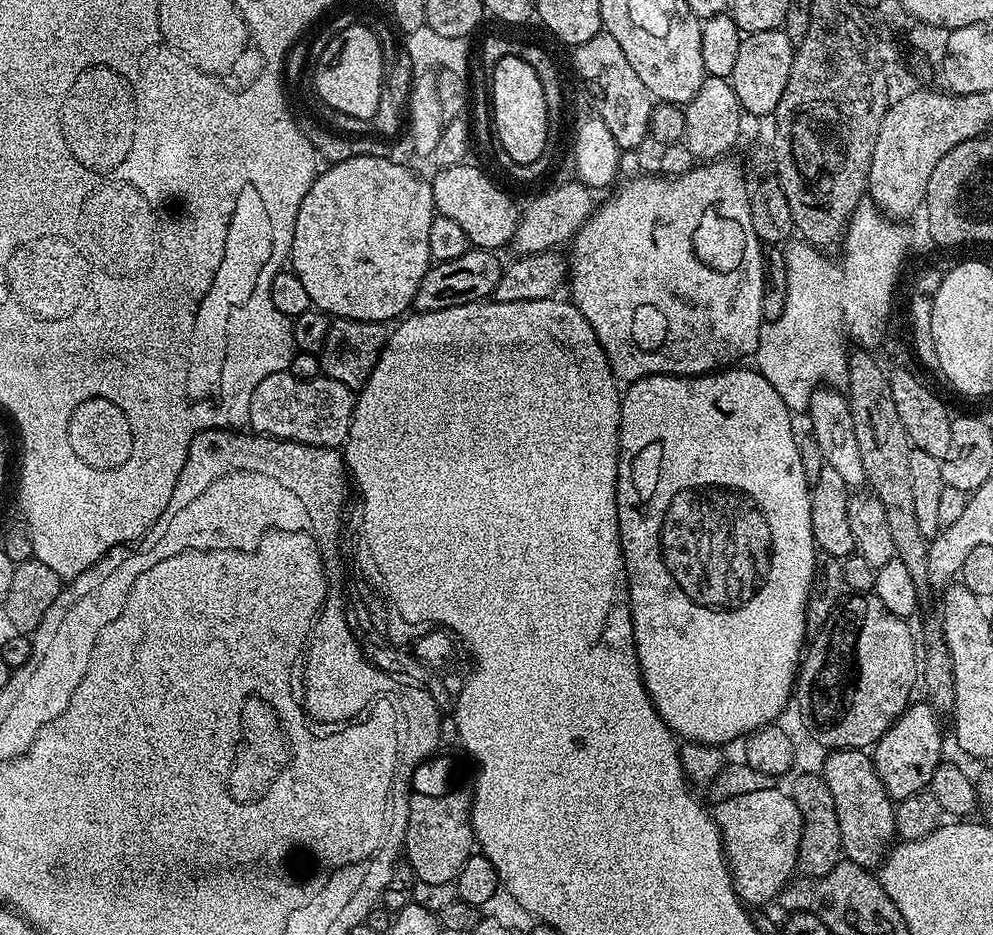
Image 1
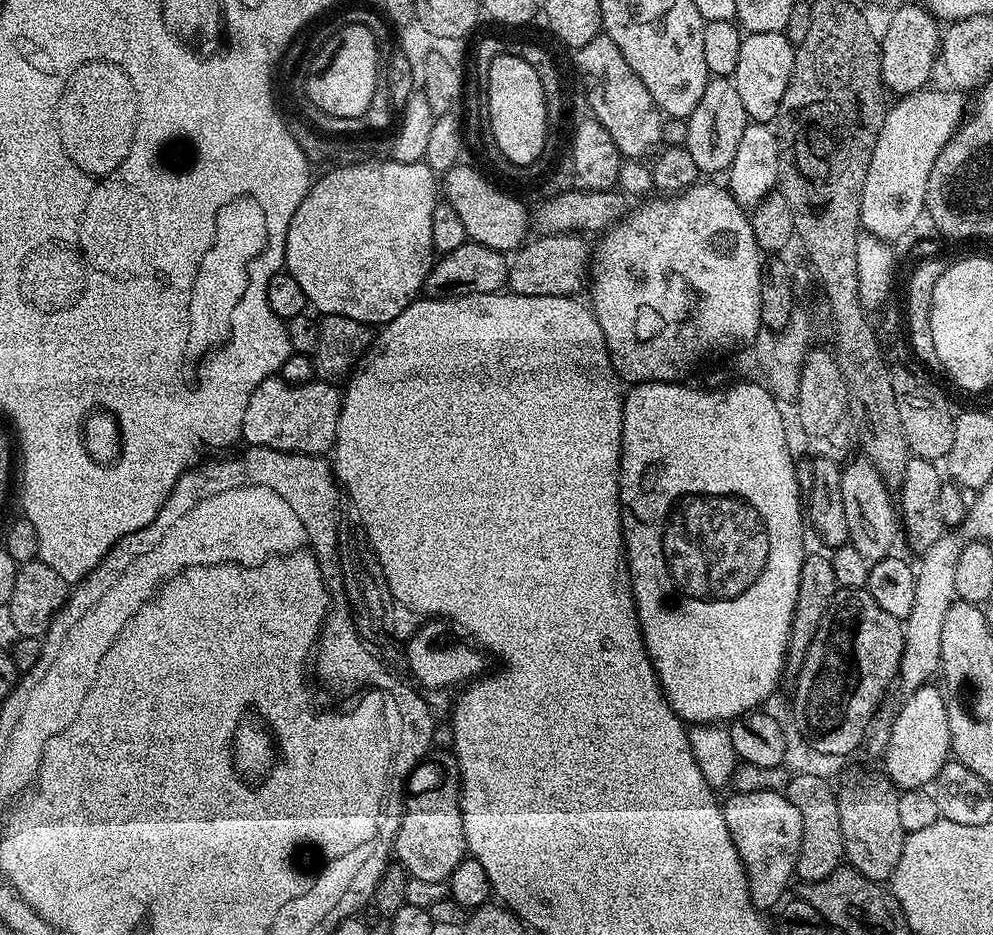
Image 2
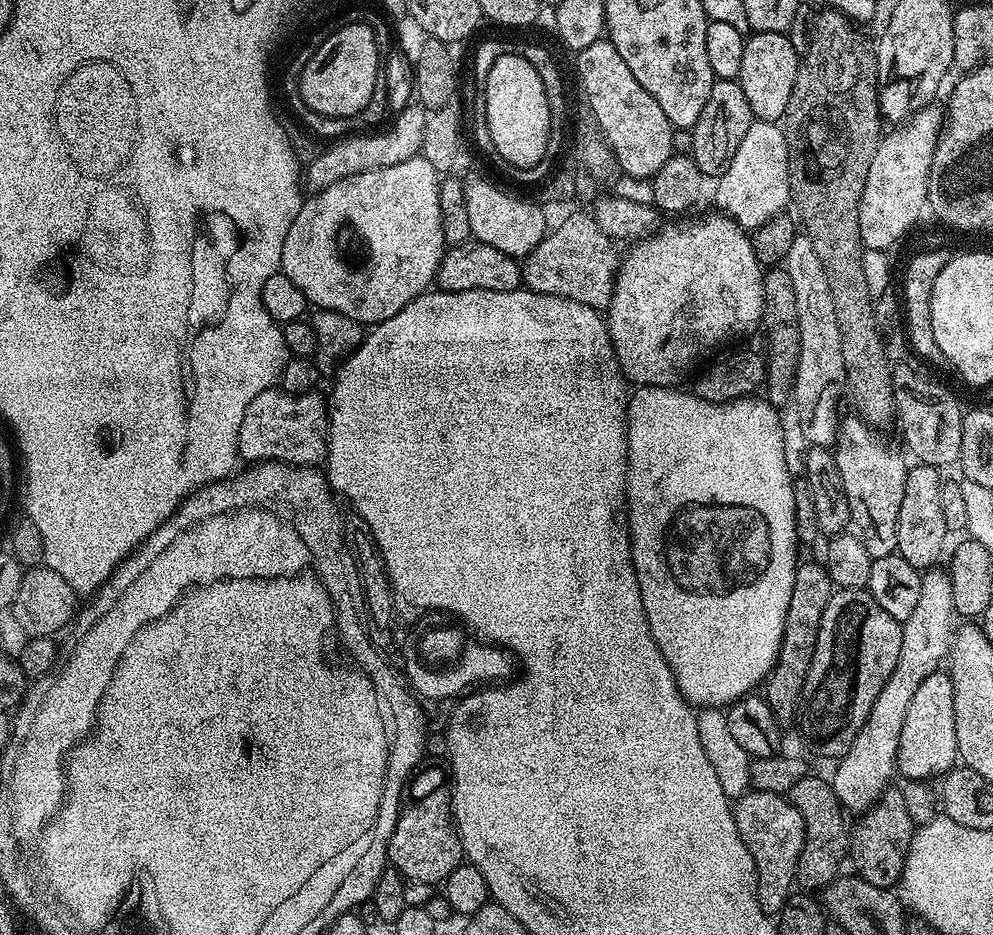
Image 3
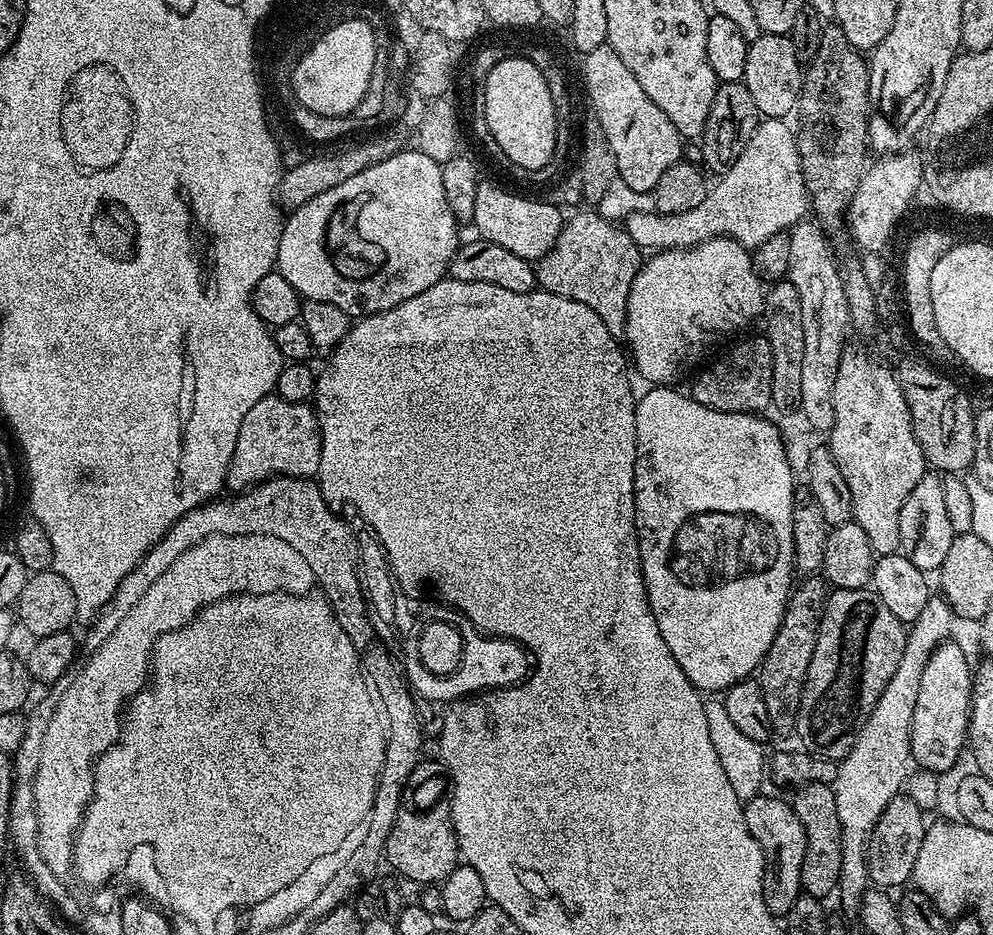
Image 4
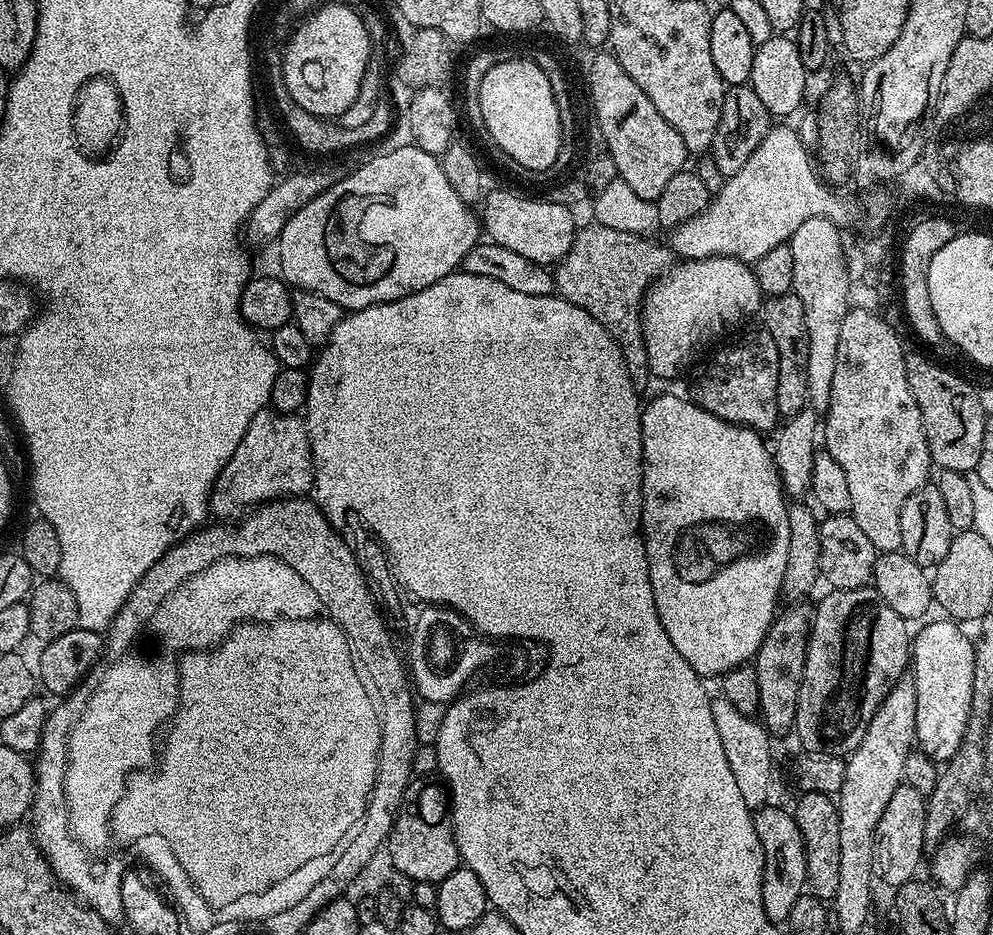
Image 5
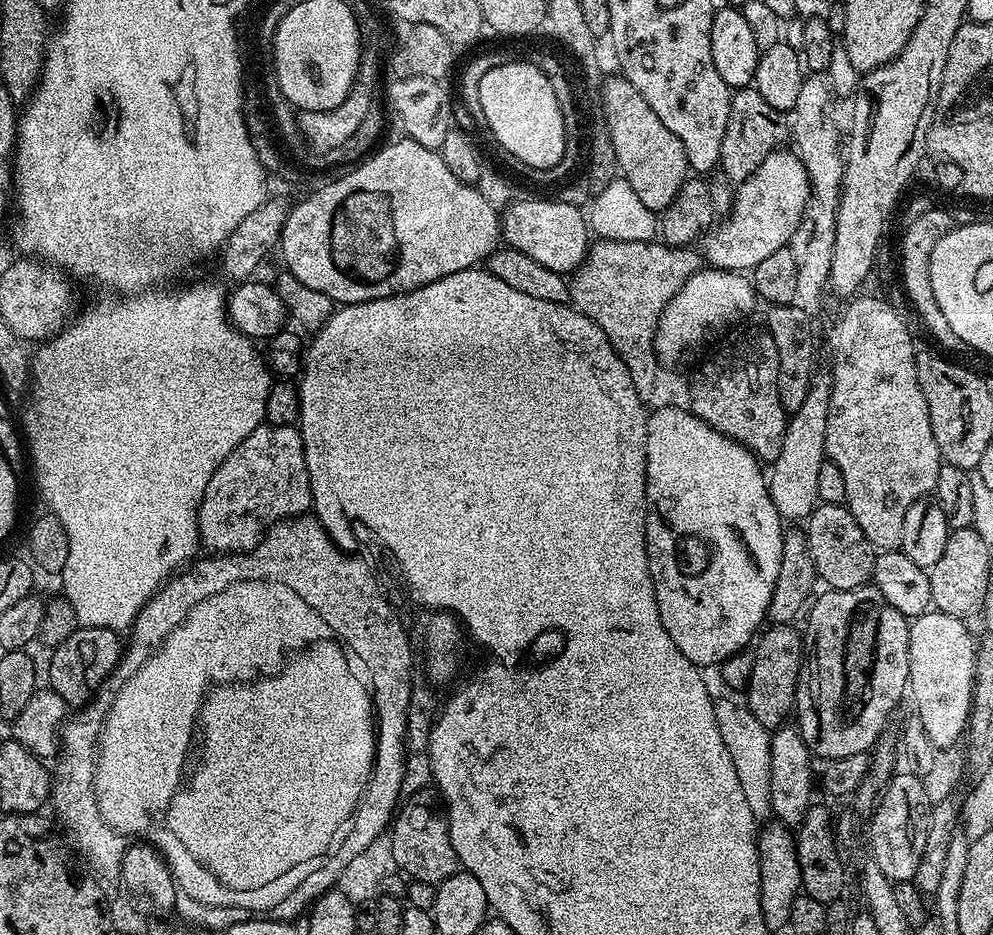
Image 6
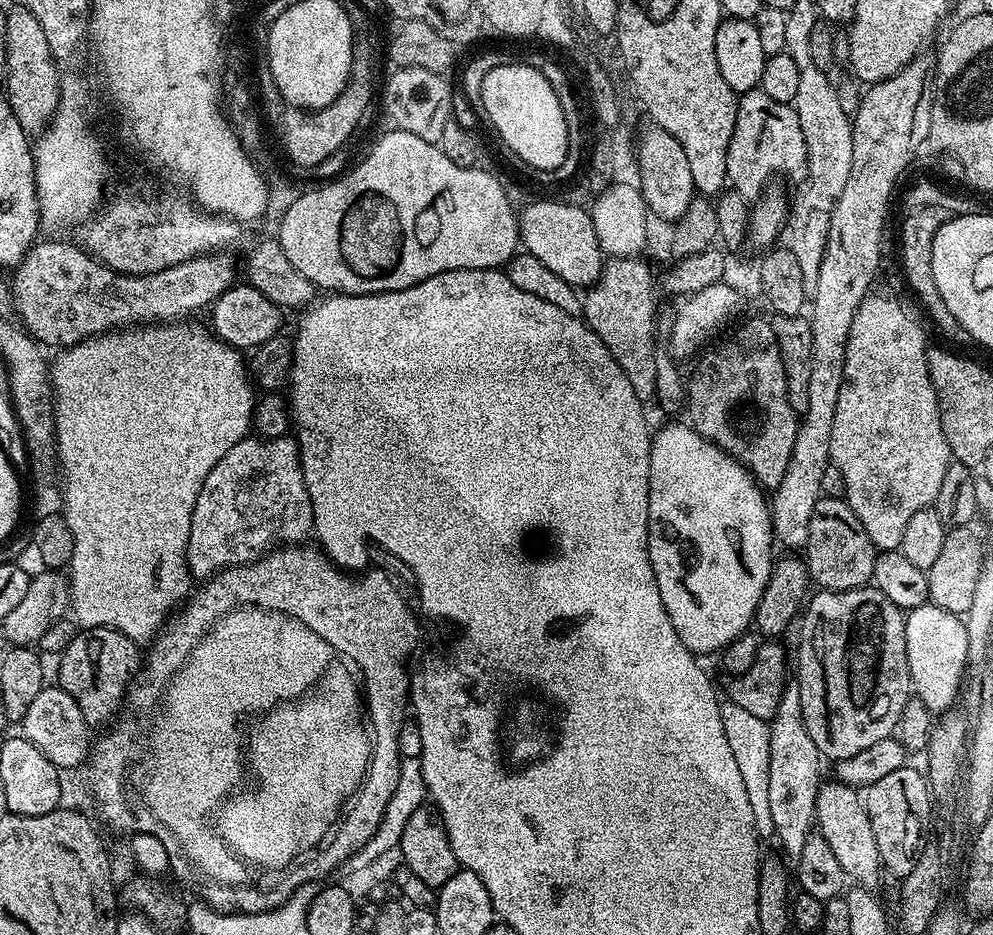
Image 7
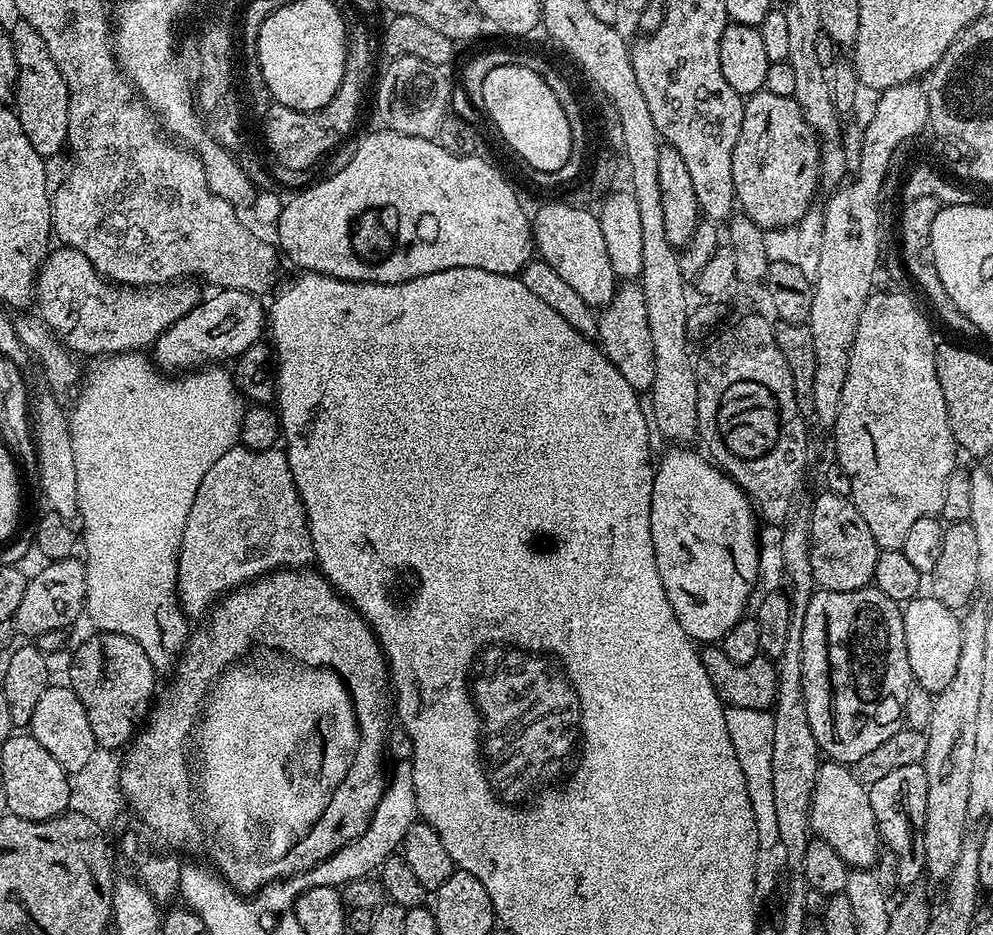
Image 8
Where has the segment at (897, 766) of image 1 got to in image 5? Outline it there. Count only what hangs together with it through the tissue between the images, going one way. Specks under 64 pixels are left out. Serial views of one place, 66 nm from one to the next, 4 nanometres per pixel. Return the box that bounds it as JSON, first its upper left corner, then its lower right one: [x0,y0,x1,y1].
[910,618,976,762]

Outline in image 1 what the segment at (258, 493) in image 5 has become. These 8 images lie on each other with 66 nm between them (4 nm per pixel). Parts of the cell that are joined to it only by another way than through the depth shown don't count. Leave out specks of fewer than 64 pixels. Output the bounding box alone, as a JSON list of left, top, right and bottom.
[246,370,353,449]

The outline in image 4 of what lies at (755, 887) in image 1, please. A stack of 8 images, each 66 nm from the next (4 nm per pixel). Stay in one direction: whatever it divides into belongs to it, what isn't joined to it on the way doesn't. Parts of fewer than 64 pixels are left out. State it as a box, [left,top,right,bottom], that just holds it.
[744,794,806,918]

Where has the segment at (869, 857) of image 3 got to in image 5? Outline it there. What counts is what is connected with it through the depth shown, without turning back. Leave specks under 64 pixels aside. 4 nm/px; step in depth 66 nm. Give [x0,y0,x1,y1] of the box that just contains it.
[873,783,926,886]

